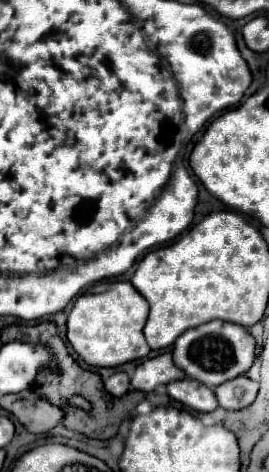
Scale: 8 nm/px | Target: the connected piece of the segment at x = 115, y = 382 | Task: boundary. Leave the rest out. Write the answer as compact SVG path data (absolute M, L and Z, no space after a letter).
M113 373L113 375L105 381L105 389L107 389L113 397L125 395L127 389L129 389L129 375L127 375L127 373Z

